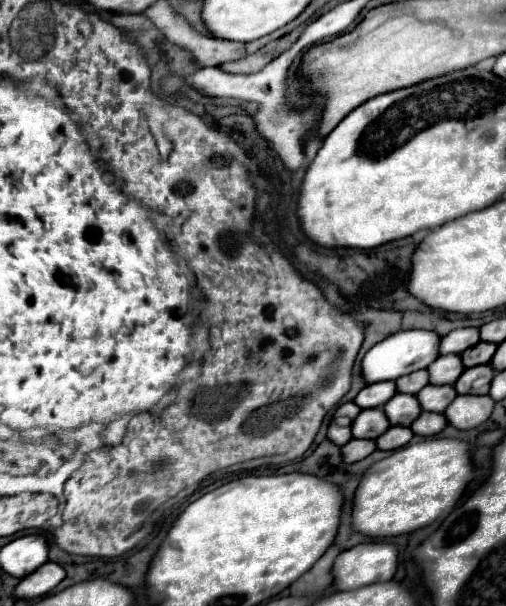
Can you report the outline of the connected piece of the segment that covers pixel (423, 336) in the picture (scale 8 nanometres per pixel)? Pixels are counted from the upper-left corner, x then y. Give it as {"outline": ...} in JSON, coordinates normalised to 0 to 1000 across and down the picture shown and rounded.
{"outline":[[[810,543],[810,546],[787,546],[759,563],[743,566],[715,592],[715,622],[723,632],[751,632],[751,629],[783,629],[794,619],[806,619],[822,609],[842,609],[866,586],[862,586],[862,566],[870,566],[870,556],[854,546],[838,543]]]}

